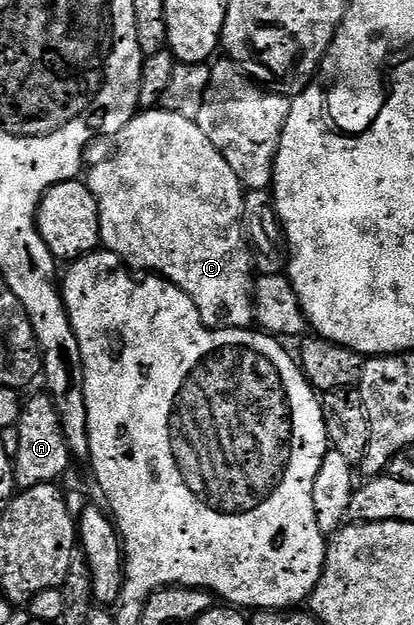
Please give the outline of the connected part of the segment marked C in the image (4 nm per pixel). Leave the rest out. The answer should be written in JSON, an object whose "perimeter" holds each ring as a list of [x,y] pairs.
{"perimeter":[[[157,106],[141,111],[132,117],[131,122],[114,137],[116,153],[109,160],[100,160],[92,169],[86,172],[86,183],[98,202],[98,214],[100,215],[100,243],[107,251],[120,257],[125,264],[133,269],[145,268],[145,273],[155,274],[157,277],[168,280],[174,286],[178,286],[194,302],[196,313],[200,315],[200,321],[207,328],[246,328],[251,329],[254,324],[254,257],[244,230],[244,197],[246,189],[241,184],[238,174],[230,170],[230,162],[218,154],[214,142],[202,134],[202,130],[196,125],[195,119],[183,117],[182,114],[168,112],[167,109]]]}

